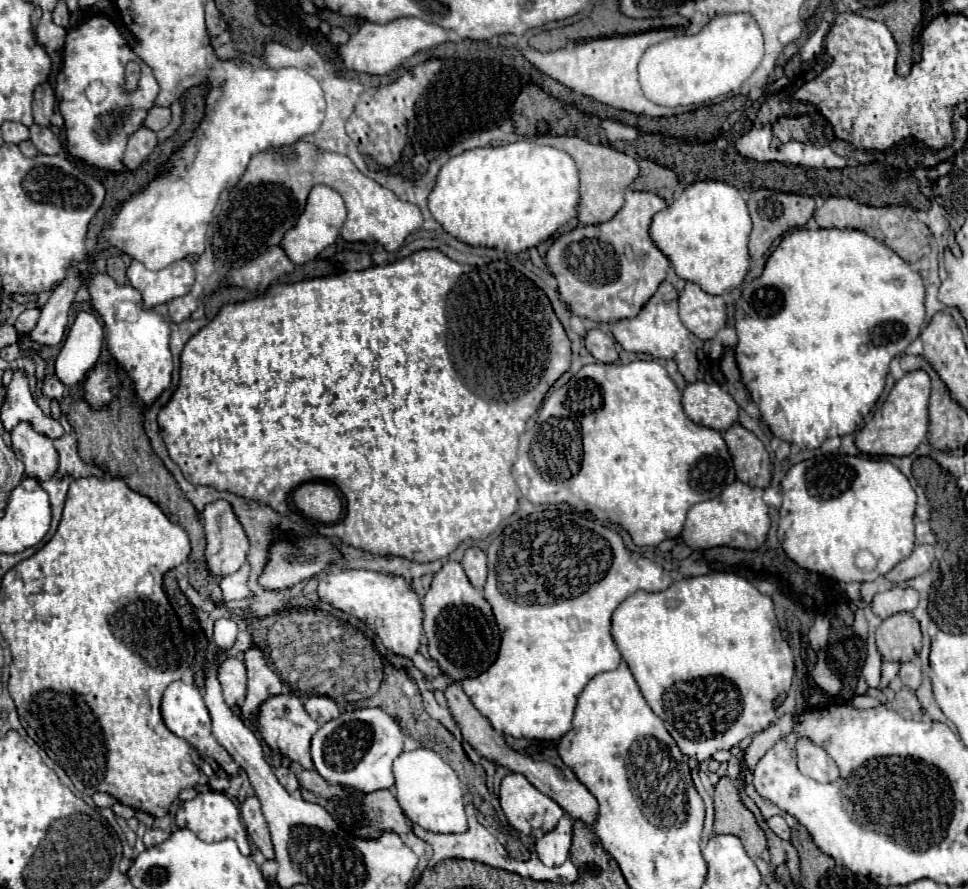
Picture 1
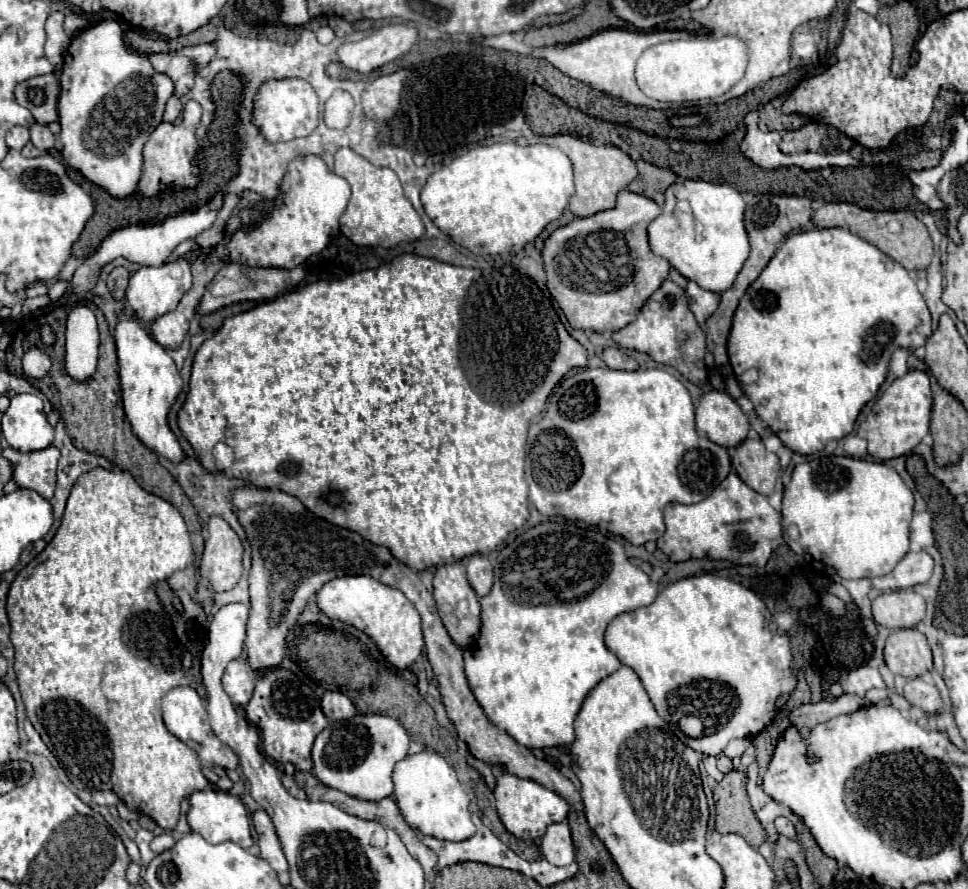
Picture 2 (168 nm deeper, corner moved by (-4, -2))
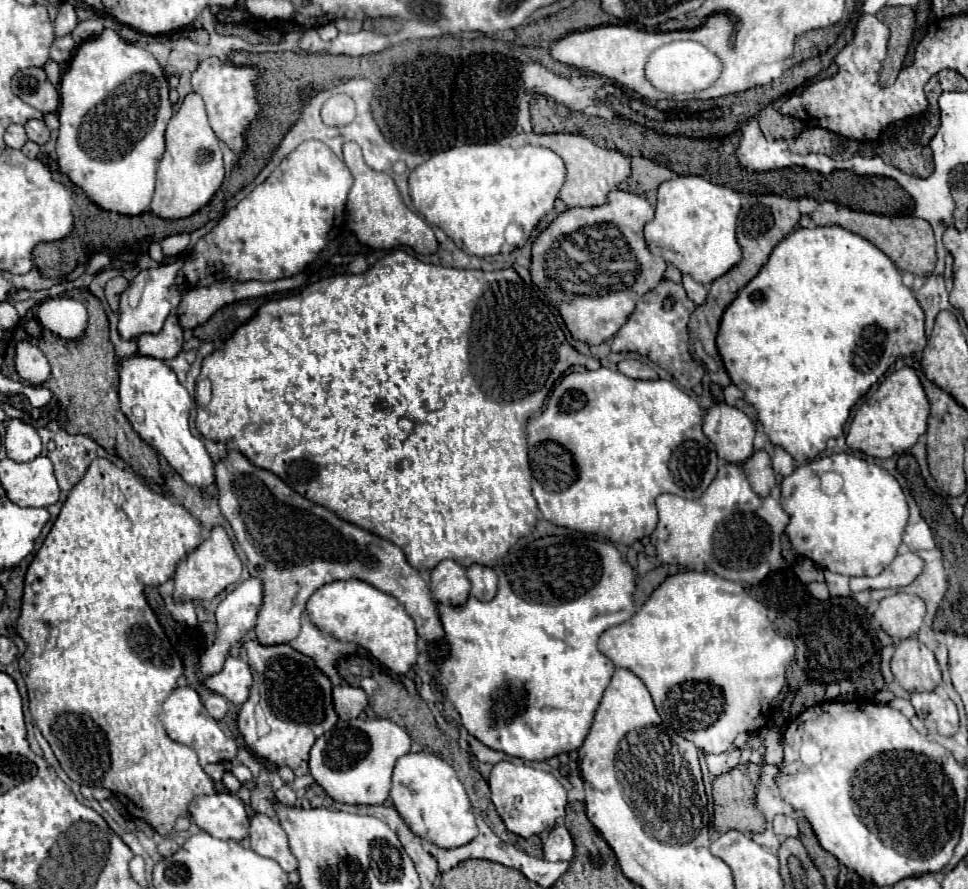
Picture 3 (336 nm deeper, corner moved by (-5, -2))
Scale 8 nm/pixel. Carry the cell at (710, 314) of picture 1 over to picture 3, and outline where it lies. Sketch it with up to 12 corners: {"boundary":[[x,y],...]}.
{"boundary":[[683,276],[687,296],[701,306],[707,300],[707,288],[691,276]]}

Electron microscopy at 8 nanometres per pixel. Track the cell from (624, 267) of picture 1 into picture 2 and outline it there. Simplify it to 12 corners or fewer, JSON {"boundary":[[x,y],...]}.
{"boundary":[[622,190],[544,242],[546,286],[574,330],[616,332],[668,278]]}

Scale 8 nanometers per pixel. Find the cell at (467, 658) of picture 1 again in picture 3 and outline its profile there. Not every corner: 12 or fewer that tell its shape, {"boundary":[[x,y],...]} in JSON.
{"boundary":[[455,560],[431,572],[433,600],[463,606],[471,584]]}

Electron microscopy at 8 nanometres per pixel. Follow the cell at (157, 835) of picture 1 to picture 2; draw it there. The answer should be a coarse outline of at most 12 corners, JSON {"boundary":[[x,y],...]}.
{"boundary":[[170,832],[152,840],[150,848],[156,854],[166,852],[176,844]]}

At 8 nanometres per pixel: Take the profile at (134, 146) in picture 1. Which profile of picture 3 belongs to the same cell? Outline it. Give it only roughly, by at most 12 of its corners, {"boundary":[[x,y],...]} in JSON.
{"boundary":[[205,102],[165,130],[151,212],[185,218],[225,178]]}

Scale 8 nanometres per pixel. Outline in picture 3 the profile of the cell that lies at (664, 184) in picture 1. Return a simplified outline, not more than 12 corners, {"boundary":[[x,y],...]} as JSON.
{"boundary":[[631,158],[633,174],[617,188],[655,206],[657,188],[673,176],[647,158]]}

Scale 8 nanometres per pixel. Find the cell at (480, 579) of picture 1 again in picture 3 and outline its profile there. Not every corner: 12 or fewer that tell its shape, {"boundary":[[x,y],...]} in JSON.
{"boundary":[[473,564],[467,568],[471,596],[493,600],[497,574],[493,568]]}

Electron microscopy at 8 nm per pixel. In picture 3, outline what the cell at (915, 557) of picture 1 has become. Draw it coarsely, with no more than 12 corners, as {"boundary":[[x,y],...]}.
{"boundary":[[899,554],[879,576],[851,578],[851,590],[909,586],[925,562]]}

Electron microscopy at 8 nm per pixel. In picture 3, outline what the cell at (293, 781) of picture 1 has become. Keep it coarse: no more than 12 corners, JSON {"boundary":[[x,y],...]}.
{"boundary":[[289,784],[275,792],[275,798],[283,804],[295,804],[295,790]]}

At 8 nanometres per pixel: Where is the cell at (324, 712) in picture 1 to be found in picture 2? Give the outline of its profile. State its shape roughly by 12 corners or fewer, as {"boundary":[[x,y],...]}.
{"boundary":[[326,692],[322,708],[330,722],[348,720],[356,706],[342,692]]}

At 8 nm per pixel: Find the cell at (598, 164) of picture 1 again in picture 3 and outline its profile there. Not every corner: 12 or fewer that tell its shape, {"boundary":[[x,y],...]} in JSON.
{"boundary":[[519,134],[567,166],[559,198],[601,206],[631,176],[619,150],[581,134]]}

